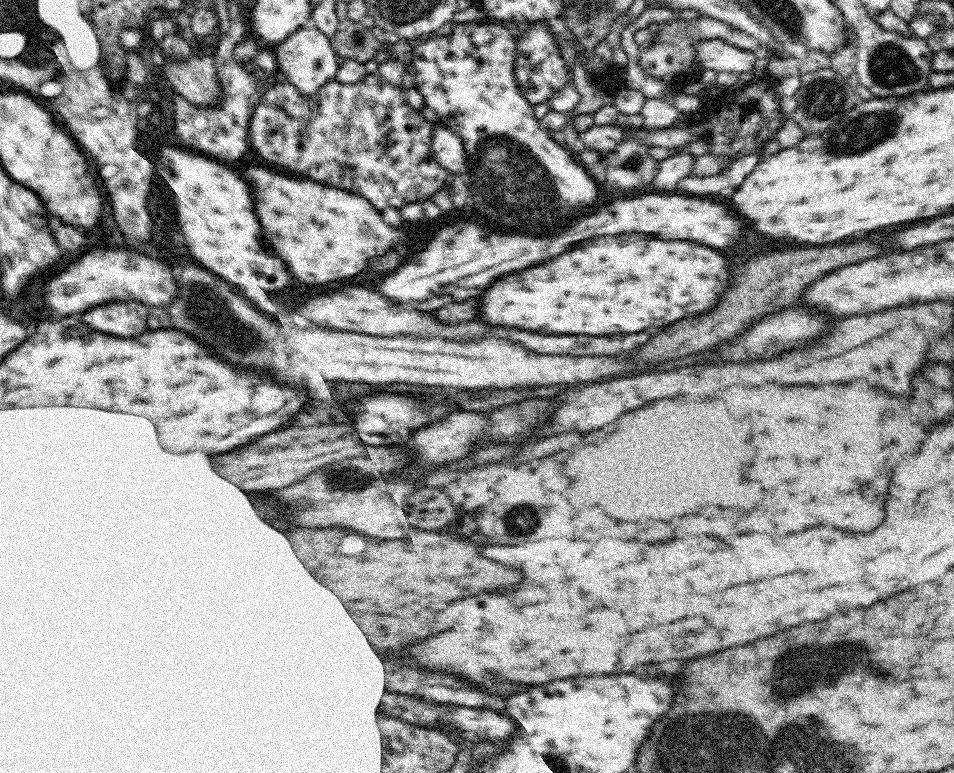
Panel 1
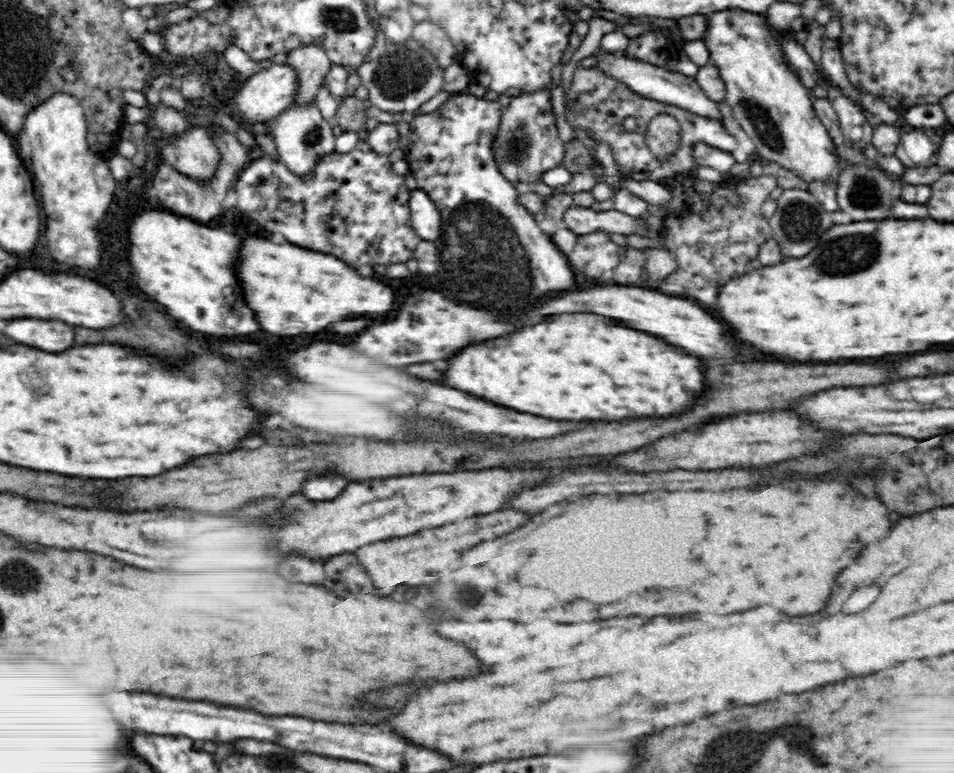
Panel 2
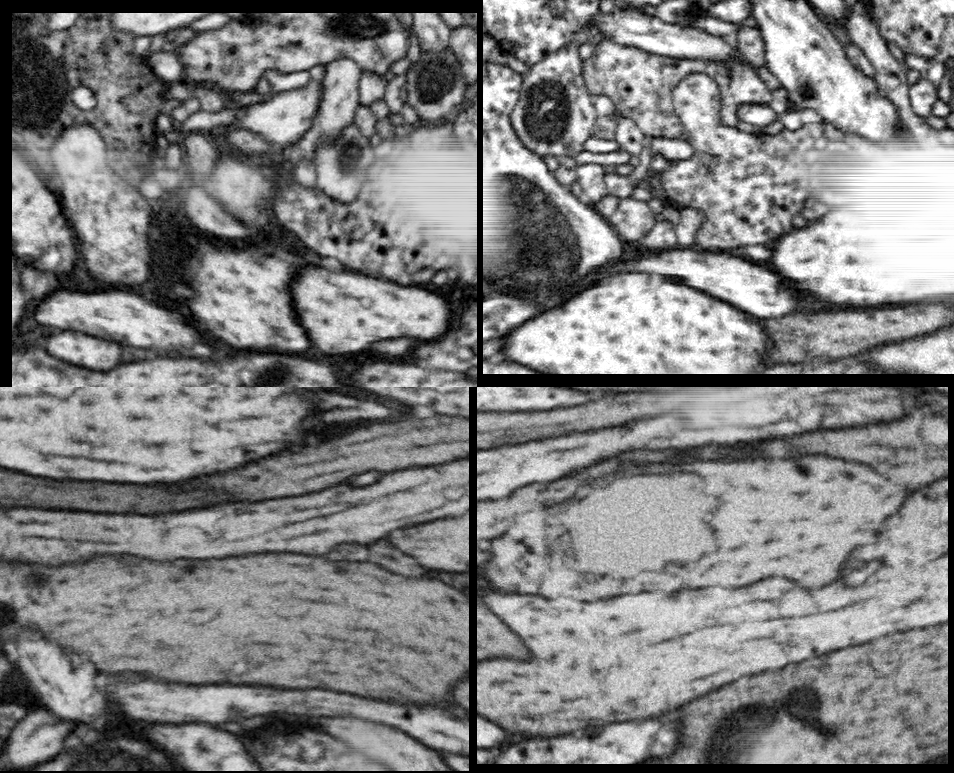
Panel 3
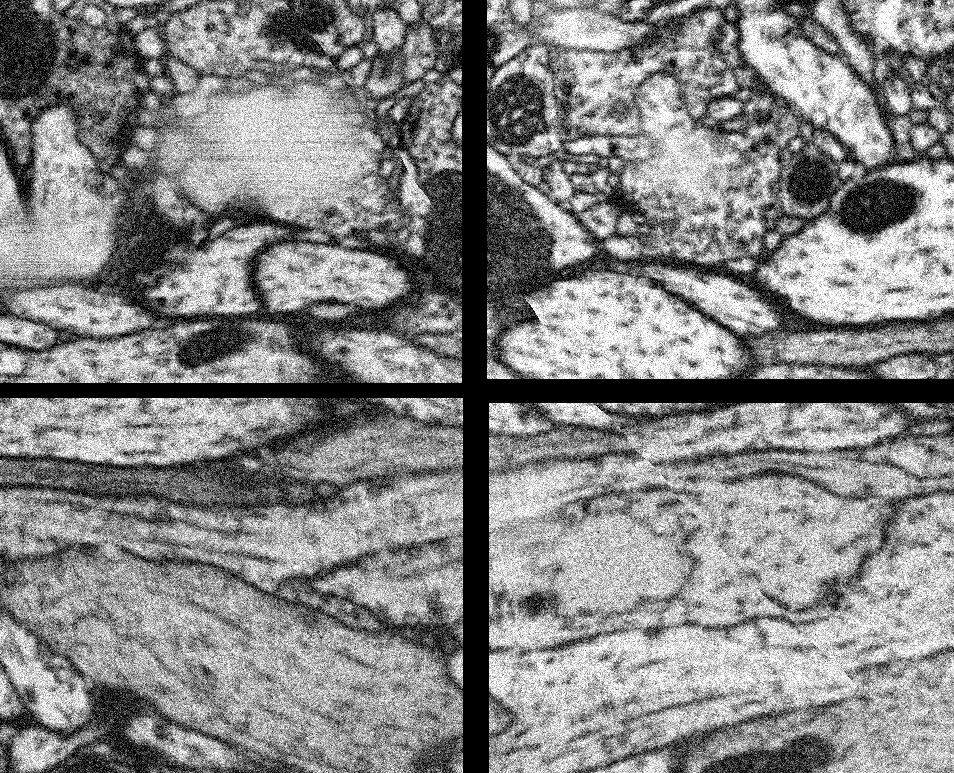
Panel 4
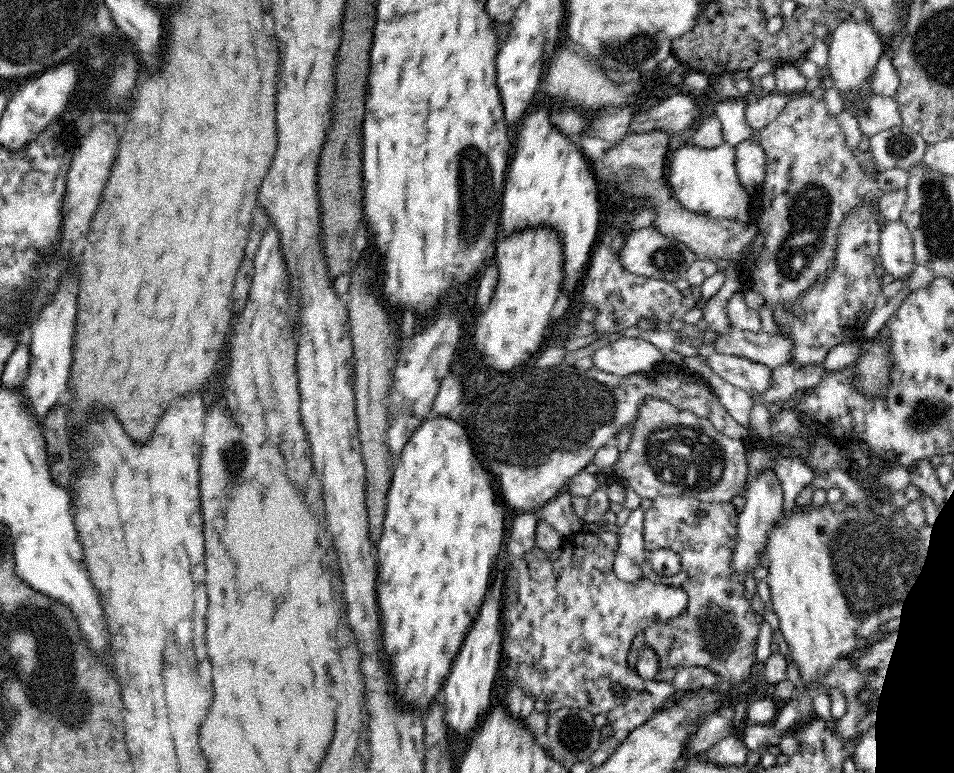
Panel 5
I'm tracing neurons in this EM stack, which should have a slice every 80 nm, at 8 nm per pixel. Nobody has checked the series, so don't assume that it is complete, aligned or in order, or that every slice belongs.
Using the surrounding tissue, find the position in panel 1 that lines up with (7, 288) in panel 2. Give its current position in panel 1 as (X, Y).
(86, 278)

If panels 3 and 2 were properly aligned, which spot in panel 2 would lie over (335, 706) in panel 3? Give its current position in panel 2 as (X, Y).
(299, 738)

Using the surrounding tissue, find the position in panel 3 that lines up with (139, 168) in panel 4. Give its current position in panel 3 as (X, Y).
(172, 190)

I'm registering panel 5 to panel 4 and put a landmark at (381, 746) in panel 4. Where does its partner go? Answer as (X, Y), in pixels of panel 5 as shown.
(123, 305)

